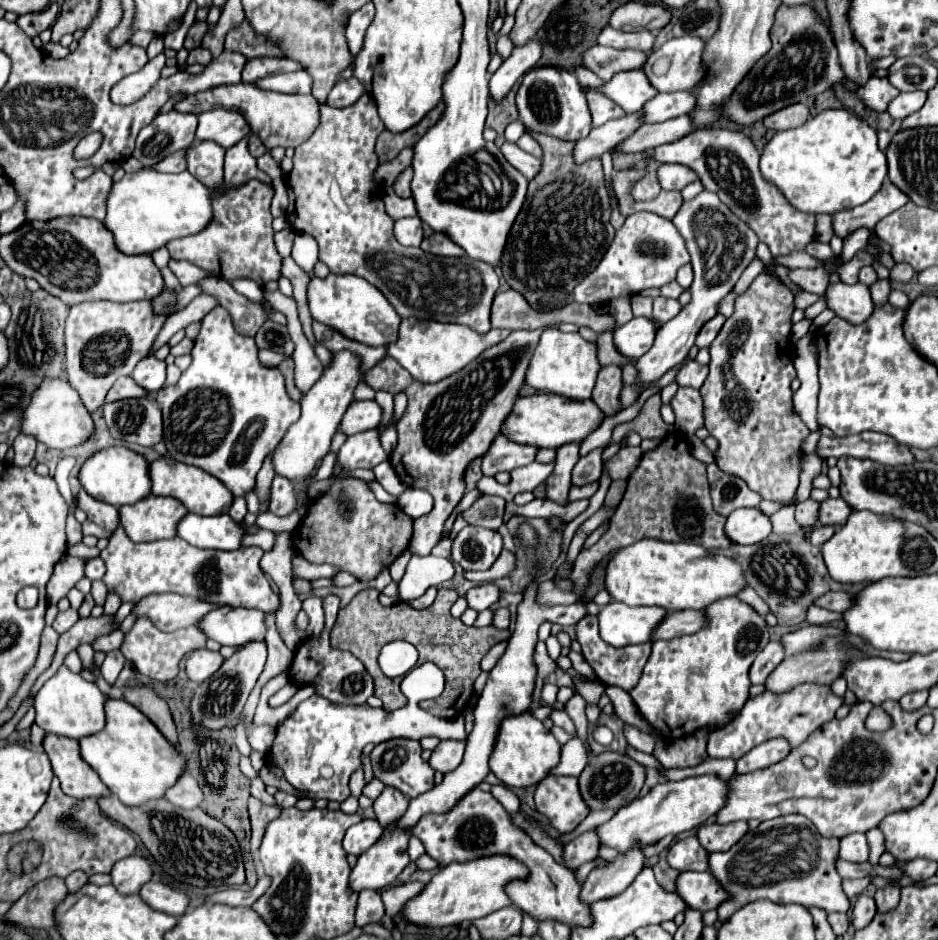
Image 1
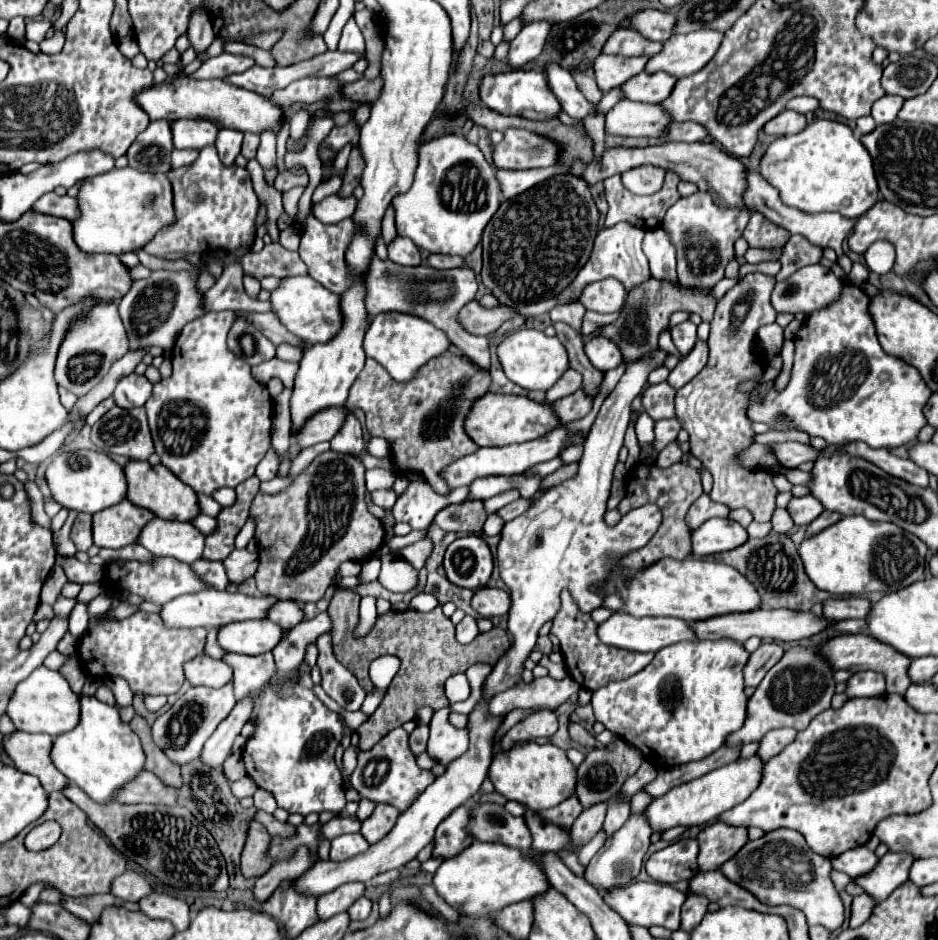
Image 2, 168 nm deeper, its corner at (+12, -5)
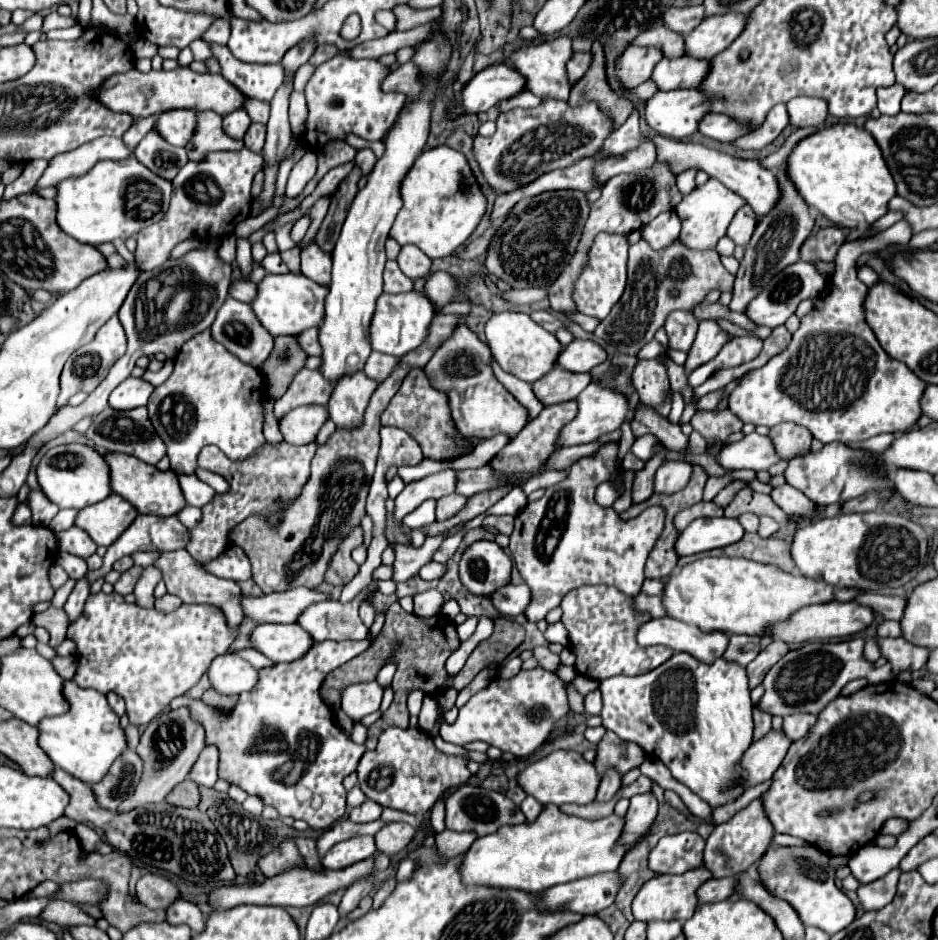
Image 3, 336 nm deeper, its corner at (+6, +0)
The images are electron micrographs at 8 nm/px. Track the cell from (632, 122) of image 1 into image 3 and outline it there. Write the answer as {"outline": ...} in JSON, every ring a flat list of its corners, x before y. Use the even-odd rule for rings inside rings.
{"outline":[[696,90,656,92,644,102,642,114,656,134,680,140,696,132,698,120,706,114,706,100]]}

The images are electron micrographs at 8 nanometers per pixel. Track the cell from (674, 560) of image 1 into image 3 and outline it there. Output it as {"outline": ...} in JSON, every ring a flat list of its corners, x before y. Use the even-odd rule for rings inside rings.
{"outline":[[700,558,674,572,662,592,662,606,670,618,696,624,704,632,722,630,728,634,766,634,766,624,786,620,802,606,830,602,834,588,806,576,786,574,770,564,758,564,742,558]]}

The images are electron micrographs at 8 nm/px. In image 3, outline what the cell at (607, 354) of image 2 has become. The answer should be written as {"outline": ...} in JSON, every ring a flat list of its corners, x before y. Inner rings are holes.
{"outline":[[574,340,558,358,558,364,570,372,590,372,594,366,606,362,606,350,594,340]]}

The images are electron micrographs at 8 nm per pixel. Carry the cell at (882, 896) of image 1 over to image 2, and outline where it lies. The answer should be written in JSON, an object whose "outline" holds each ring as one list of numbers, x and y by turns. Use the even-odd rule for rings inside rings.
{"outline":[[886,853,874,871,854,879,854,883,864,887,868,895,872,893,876,901,884,901,898,885,908,881,912,861,910,853]]}

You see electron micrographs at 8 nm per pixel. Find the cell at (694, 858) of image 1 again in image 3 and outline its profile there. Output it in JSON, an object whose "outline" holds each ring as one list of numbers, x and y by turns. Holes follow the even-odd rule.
{"outline":[[696,832,664,836,650,852,648,866,656,874,682,874,702,864,706,840]]}

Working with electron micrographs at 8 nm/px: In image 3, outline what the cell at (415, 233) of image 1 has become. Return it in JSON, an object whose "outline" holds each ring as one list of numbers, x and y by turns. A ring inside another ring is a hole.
{"outline":[[412,244,402,246,402,250,400,250,400,254,398,254,396,260,398,260,402,272,408,278,412,278,412,280,416,280,420,276,428,276,430,264,432,264,430,258,420,248,414,248]]}

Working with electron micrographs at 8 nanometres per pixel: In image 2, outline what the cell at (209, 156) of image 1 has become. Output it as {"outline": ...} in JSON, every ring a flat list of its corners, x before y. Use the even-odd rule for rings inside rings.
{"outline":[[204,147,198,159,182,169,168,173,174,193,174,223,164,227,152,241,144,245,148,255,164,255,172,251,208,253,214,249,232,251,252,243,254,219,258,213,258,197,252,189,250,173,238,165,220,165,216,147]]}

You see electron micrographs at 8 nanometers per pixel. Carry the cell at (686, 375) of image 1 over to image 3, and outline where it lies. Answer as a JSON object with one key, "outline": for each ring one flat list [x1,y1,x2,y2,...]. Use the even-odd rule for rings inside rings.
{"outline":[[702,320,698,334,696,334,696,340,688,352,688,360,684,364,686,374,690,374,698,366,710,362,722,350,722,346,728,342,726,336,728,334,720,326,712,324,710,320]]}

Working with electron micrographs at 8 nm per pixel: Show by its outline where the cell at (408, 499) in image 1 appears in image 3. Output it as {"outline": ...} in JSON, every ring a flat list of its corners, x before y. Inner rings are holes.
{"outline":[[424,500,416,510,412,510,408,516,404,516,402,524,408,528,424,528,424,526,436,522,434,510,436,510,436,500]]}

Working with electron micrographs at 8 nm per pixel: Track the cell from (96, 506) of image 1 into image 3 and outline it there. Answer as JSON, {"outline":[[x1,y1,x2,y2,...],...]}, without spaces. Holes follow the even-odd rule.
{"outline":[[72,526,64,532,58,532,56,538,58,538,60,550,64,550,64,552,74,552,76,556,82,556,82,558,88,558,96,552,94,540,90,540,90,536,82,528]]}

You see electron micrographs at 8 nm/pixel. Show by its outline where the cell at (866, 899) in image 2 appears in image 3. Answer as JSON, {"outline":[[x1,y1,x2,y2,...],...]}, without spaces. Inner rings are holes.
{"outline":[[894,868,884,878,878,878,866,886,860,886,858,900,860,900,862,908,868,912,868,910,880,910,882,906,890,904,896,894,898,876,900,876,900,872,898,872,898,868]]}

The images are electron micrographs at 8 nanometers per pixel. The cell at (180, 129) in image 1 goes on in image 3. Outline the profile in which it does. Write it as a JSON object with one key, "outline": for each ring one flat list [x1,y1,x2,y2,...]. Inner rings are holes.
{"outline":[[152,128,144,140,136,146,134,156,146,166,150,168,154,174,172,180,178,170,188,162,186,150,184,148,174,148,172,144,168,144,160,132,156,128]]}

